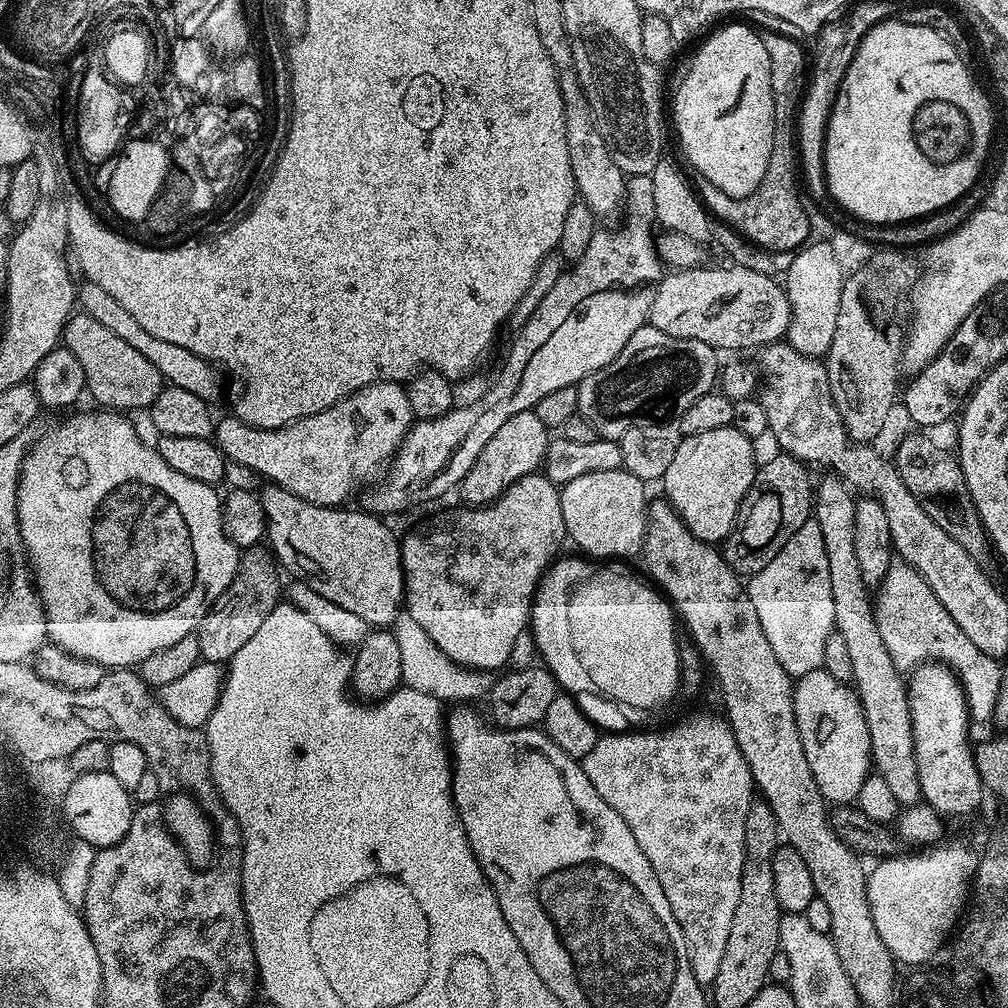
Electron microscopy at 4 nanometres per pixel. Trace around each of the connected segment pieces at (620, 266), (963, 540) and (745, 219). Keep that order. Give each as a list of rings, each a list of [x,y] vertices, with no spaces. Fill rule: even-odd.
[[[651,175],[627,177],[626,192],[626,212],[628,208],[629,216],[625,218],[624,225],[617,232],[611,232],[610,229],[604,227],[596,231],[594,238],[590,238],[590,246],[586,246],[586,254],[581,260],[575,261],[569,267],[572,269],[562,273],[547,289],[550,293],[550,330],[556,330],[556,324],[560,326],[564,322],[564,318],[570,314],[570,310],[584,296],[608,286],[612,280],[620,280],[622,276],[626,276],[626,272],[628,272],[628,284],[640,282],[640,280],[661,280],[665,275],[666,268],[661,261],[660,253],[656,251],[656,240],[654,235],[652,236],[652,224],[654,228],[656,212],[654,210],[654,182]]]
[[[931,435],[908,436],[896,448],[894,463],[896,473],[906,482],[906,490],[918,498],[922,510],[978,561],[985,559],[984,555],[990,552],[990,541],[988,535],[984,533],[982,522],[978,518],[978,510],[970,498],[970,490],[966,486],[966,478],[960,469],[960,461],[955,455],[952,456],[940,444],[935,444],[931,440]]]
[[[774,134],[774,142],[776,145],[770,154],[770,166],[766,166],[766,174],[758,190],[744,200],[734,201],[728,210],[724,210],[724,199],[728,196],[722,194],[722,190],[718,190],[714,182],[710,182],[702,175],[697,175],[694,187],[709,213],[715,219],[724,221],[733,231],[739,232],[748,242],[756,244],[757,247],[771,254],[779,254],[778,252],[792,254],[809,243],[809,209],[804,208],[803,202],[800,201],[800,192],[796,189],[798,152],[793,147],[794,138]]]

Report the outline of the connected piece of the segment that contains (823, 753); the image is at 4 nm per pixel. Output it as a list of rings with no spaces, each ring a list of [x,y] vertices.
[[[813,674],[799,677],[792,690],[792,705],[802,738],[802,750],[806,750],[810,762],[810,774],[822,790],[848,788],[848,796],[854,798],[862,790],[862,782],[870,768],[870,734],[864,731],[864,711],[855,691],[847,683],[838,681],[827,674]]]

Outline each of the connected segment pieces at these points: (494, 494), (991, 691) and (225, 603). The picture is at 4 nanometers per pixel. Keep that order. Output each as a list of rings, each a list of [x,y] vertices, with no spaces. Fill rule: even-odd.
[[[535,410],[514,414],[510,422],[505,422],[498,429],[498,434],[482,446],[482,454],[470,466],[466,478],[458,486],[458,493],[465,505],[483,506],[491,504],[497,500],[507,488],[514,482],[522,478],[533,475],[543,465],[547,455],[550,443],[550,430],[543,424],[542,419],[538,418]]]
[[[893,562],[886,578],[874,596],[878,634],[886,642],[890,658],[901,674],[908,674],[917,666],[929,662],[943,662],[960,679],[960,686],[968,699],[968,714],[973,721],[991,721],[995,714],[1000,690],[1001,661],[990,654],[984,654],[958,630],[958,622],[946,614],[946,606],[938,602],[934,590],[909,564]]]
[[[263,547],[247,549],[240,557],[240,565],[226,590],[213,603],[212,608],[200,620],[200,627],[196,629],[200,647],[200,659],[208,660],[212,664],[227,665],[228,661],[254,638],[254,634],[262,626],[262,621],[274,610],[274,606],[281,603],[282,584],[276,577],[278,564],[271,551]]]

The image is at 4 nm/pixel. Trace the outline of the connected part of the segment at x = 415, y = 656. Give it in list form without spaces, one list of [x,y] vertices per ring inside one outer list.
[[[401,615],[394,625],[398,651],[402,654],[403,683],[414,690],[422,690],[422,694],[430,694],[434,699],[441,702],[476,702],[479,698],[487,697],[492,689],[493,677],[487,672],[481,672],[474,668],[463,668],[456,664],[438,646],[434,646],[434,638],[414,622],[414,618]]]

